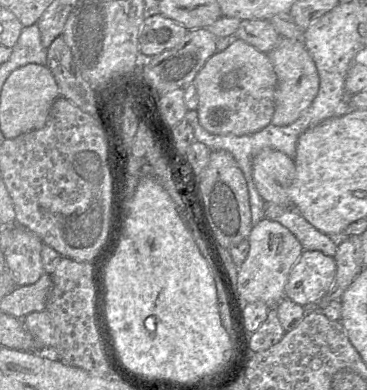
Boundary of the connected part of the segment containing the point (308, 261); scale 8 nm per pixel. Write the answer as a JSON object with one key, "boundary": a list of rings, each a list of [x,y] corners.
{"boundary":[[[303,250],[292,267],[285,285],[285,297],[305,308],[316,304],[335,281],[336,262],[321,251]]]}

